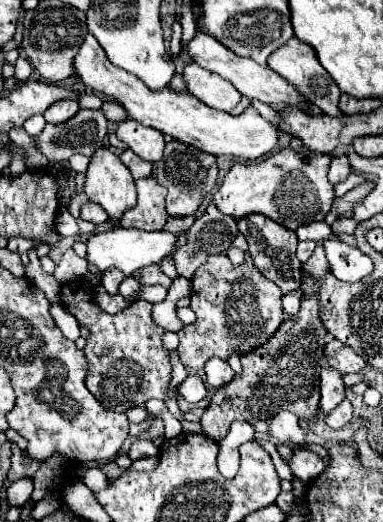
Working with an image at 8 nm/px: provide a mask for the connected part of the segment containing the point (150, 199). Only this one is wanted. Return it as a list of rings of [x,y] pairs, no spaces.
[[[153,177],[137,179],[137,205],[127,209],[119,221],[123,227],[137,227],[145,231],[161,231],[167,221],[165,195],[167,189]]]

